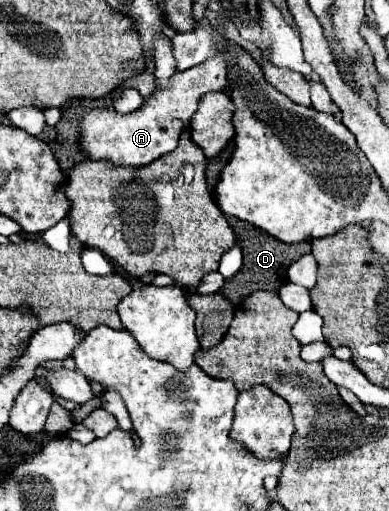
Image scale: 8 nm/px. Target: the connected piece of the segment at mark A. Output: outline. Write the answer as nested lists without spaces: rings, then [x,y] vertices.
[[[217,52],[207,62],[193,66],[185,72],[175,72],[169,88],[157,88],[143,106],[129,114],[119,114],[107,108],[95,108],[81,120],[81,148],[91,160],[111,160],[115,166],[145,166],[155,158],[175,150],[183,128],[189,126],[191,116],[197,110],[197,102],[205,92],[223,90],[227,84],[227,66],[233,62],[233,54]]]

